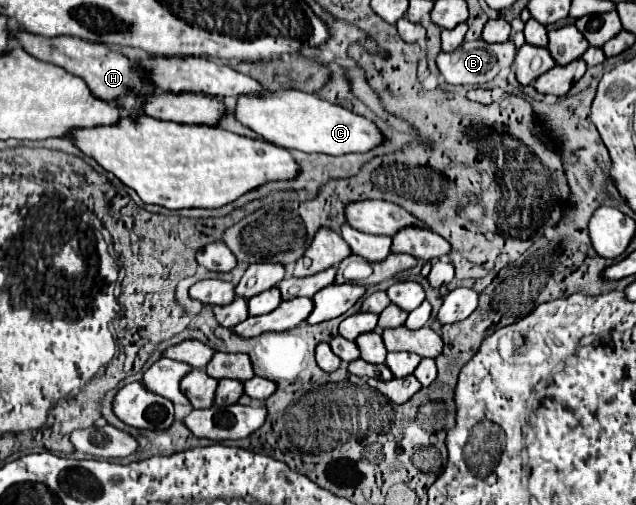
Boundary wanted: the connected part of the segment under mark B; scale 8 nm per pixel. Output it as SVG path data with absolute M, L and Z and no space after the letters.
M484 40L462 42L454 52L440 52L436 66L448 84L480 86L490 82L500 68L514 62L516 46L512 40L488 44Z

